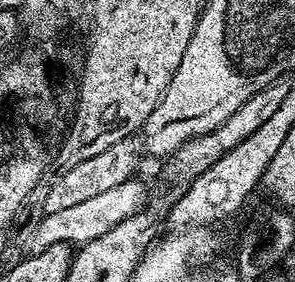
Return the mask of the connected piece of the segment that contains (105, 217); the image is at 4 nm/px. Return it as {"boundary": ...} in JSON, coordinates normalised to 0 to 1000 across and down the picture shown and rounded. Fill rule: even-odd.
{"boundary":[[[441,638],[346,681],[336,695],[308,695],[308,709],[281,709],[244,738],[214,738],[203,752],[153,759],[132,780],[132,794],[102,830],[81,833],[88,890],[98,901],[139,901],[176,872],[224,865],[285,865],[349,837],[356,823],[376,823],[390,794],[431,780],[431,766],[461,759],[495,727],[492,660],[468,638]]]}

